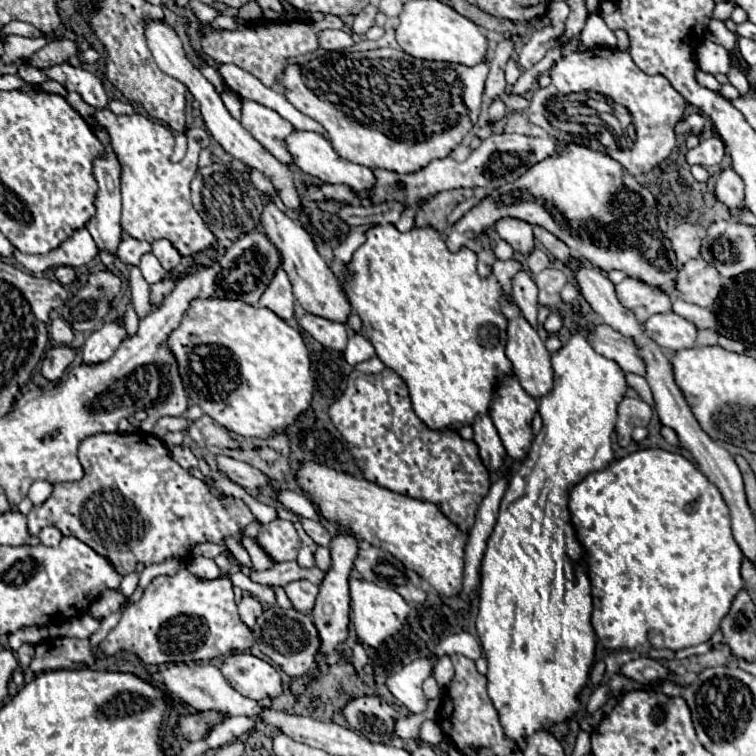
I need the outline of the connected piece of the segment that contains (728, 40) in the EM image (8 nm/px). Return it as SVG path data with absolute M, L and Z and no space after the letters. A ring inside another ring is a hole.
M712 19L712 21L710 21L710 25L708 25L708 39L724 45L724 47L730 51L734 63L738 61L736 55L734 55L734 51L732 51L732 49L736 47L736 33L728 31L720 19Z

